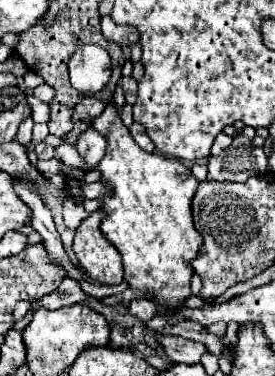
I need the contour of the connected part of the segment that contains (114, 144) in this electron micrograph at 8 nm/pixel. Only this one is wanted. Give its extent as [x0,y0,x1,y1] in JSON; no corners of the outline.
[90,101,202,309]

